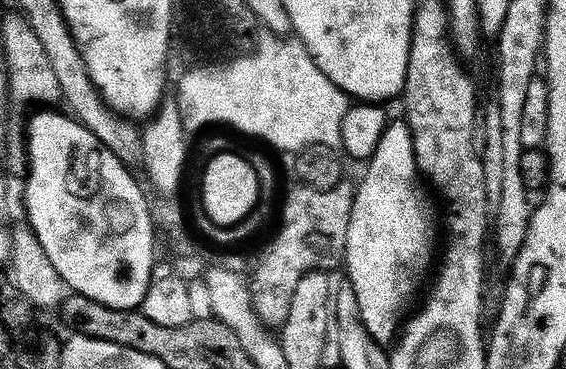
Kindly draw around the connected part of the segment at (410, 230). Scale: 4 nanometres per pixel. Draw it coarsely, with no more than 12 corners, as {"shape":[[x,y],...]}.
{"shape":[[405,123],[354,190],[345,276],[395,340],[430,265],[434,211]]}

